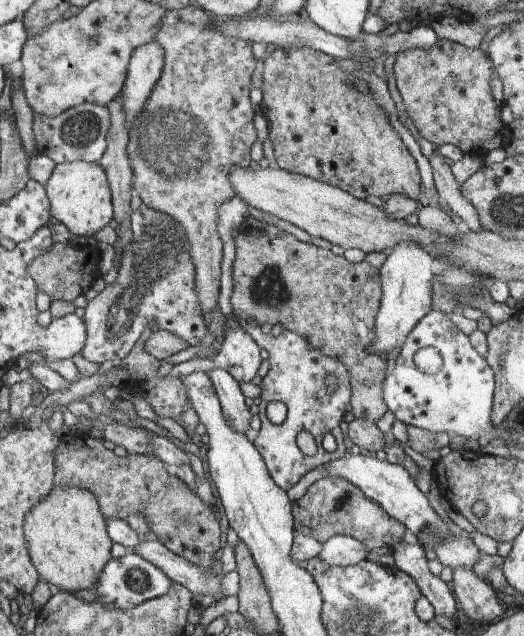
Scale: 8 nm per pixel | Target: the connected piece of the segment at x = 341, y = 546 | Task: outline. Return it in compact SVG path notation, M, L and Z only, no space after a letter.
M340 535L323 543L323 550L319 552L318 558L331 566L347 567L362 563L369 552L370 550L362 541L355 540L351 536Z

